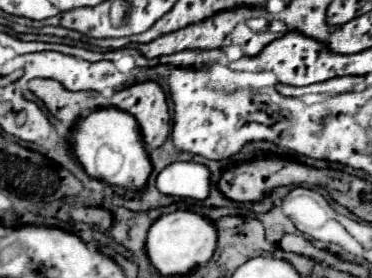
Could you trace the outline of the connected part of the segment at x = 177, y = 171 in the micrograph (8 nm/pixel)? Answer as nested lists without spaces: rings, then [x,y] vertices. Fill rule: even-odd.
[[[171,163],[157,179],[155,187],[165,195],[205,199],[209,195],[209,169],[199,163]]]

